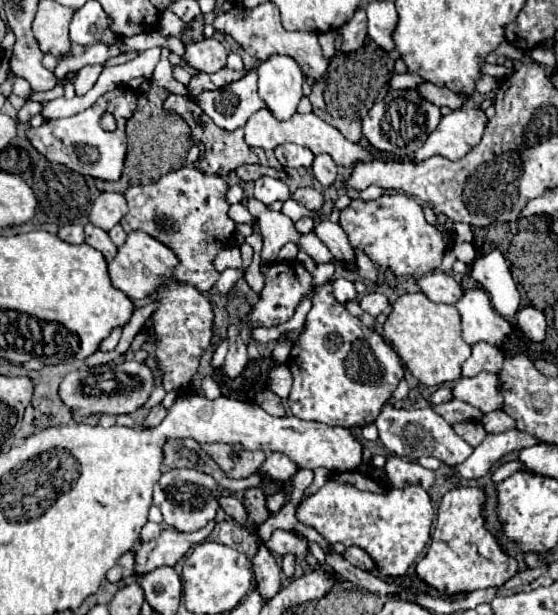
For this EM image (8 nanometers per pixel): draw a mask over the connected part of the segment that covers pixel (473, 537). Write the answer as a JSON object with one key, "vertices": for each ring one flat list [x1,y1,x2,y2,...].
{"vertices":[[455,487,441,499,437,527,427,555,417,563,417,575,445,595,501,587,517,573,517,559,505,553,485,527,485,501,487,493,481,487]]}

